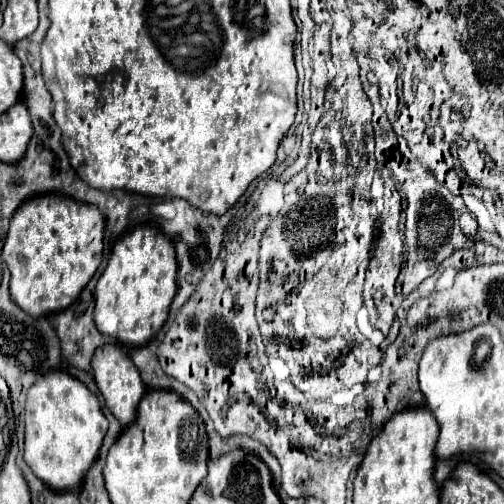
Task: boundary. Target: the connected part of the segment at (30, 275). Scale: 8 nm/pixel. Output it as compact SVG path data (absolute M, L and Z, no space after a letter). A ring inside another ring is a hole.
M38 194L28 198L12 216L10 230L2 250L2 258L6 260L8 270L12 274L10 278L12 300L30 316L44 316L68 308L90 282L90 278L96 274L102 262L102 238L104 216L96 206L76 202L64 194Z

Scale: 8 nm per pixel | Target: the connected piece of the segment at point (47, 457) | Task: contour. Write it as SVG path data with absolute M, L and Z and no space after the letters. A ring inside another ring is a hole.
M62 370L44 374L44 378L28 390L24 424L24 460L32 472L54 490L68 490L82 482L96 460L108 430L108 420L104 412L100 412L100 400L86 388L86 384Z

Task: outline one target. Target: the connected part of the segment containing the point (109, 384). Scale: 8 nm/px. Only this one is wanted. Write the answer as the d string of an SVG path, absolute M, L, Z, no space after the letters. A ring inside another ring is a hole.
M108 344L108 346L102 346L100 350L96 350L94 358L92 358L92 368L94 368L94 378L96 378L96 384L106 400L106 406L110 408L110 412L118 418L118 422L122 426L130 426L134 420L136 420L136 410L138 410L138 404L146 392L146 386L140 378L140 372L138 368L134 366L134 362L130 360L130 356L114 346L114 344Z

